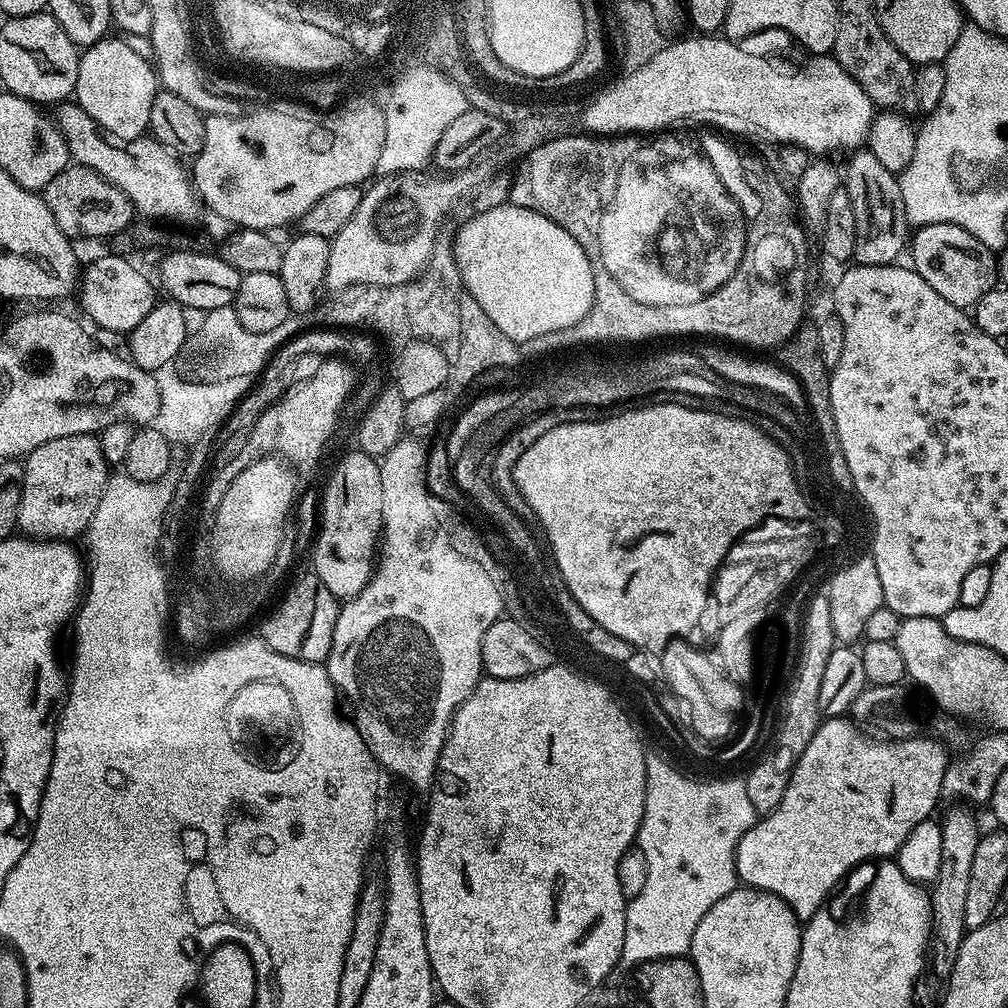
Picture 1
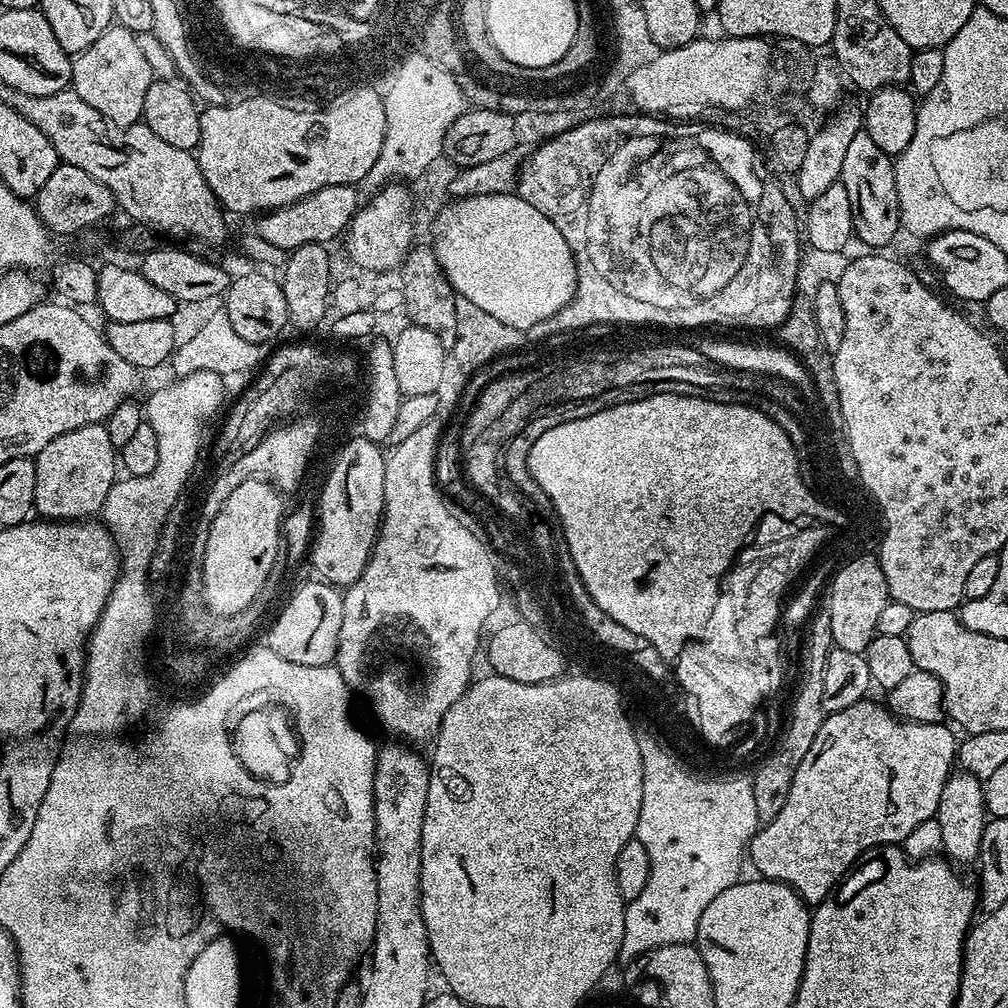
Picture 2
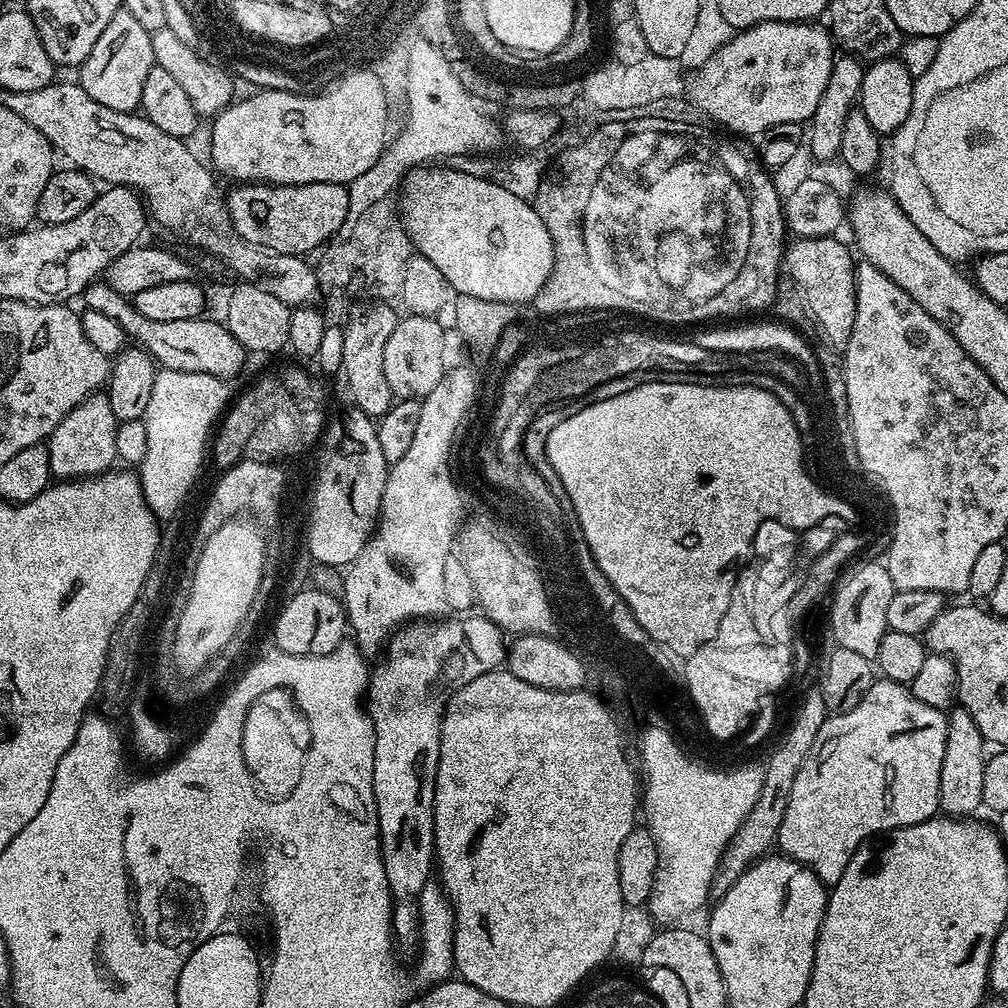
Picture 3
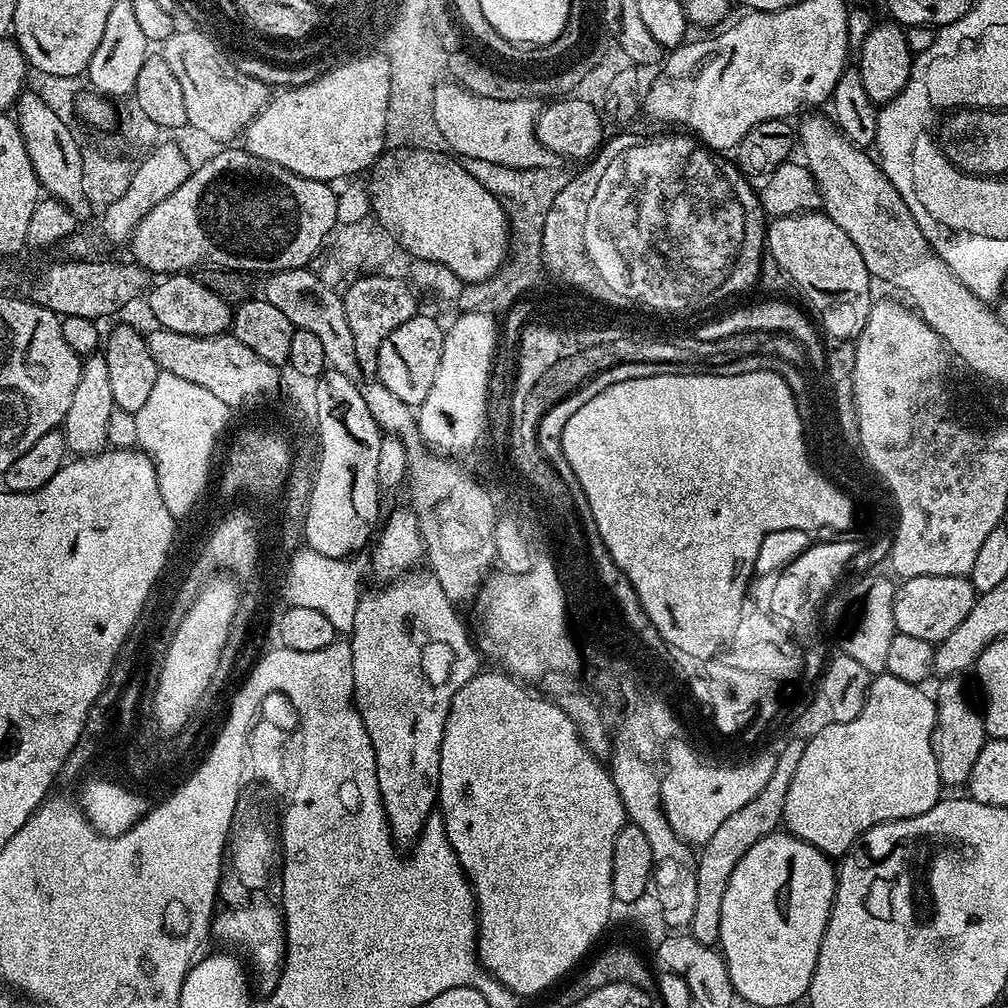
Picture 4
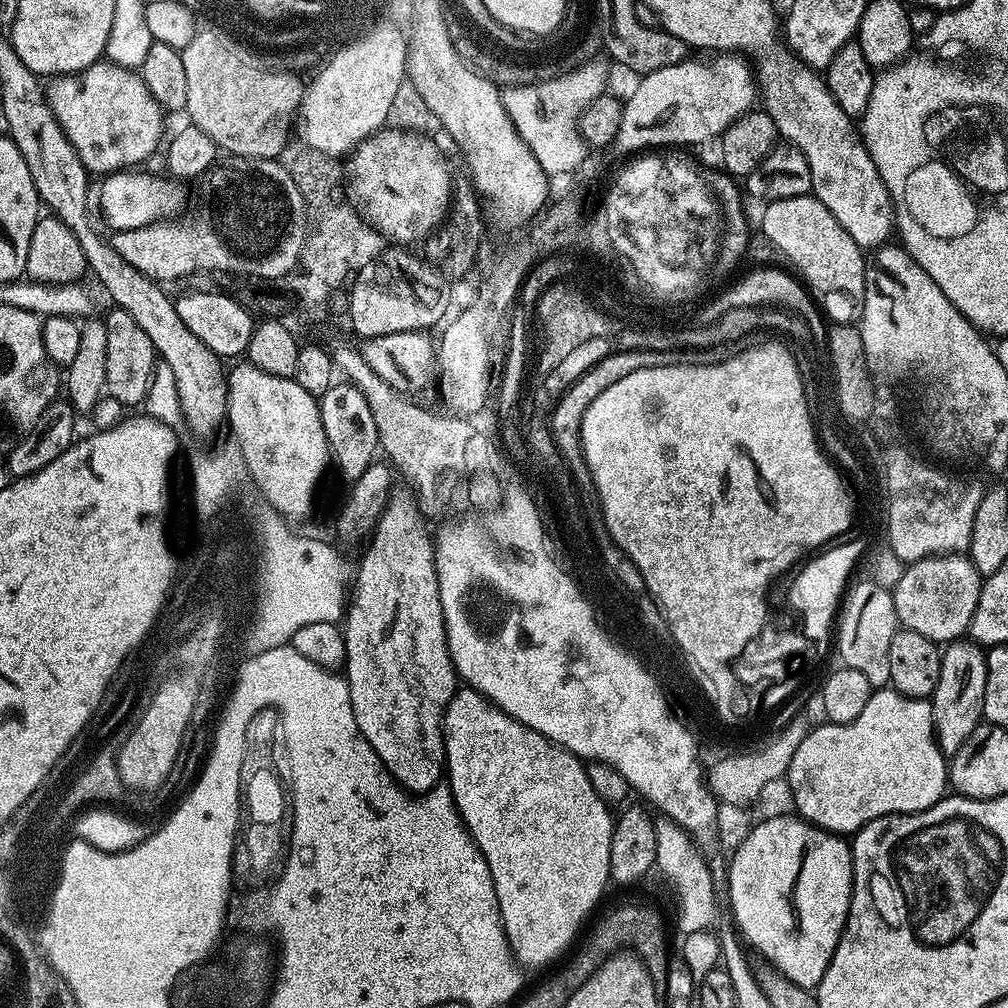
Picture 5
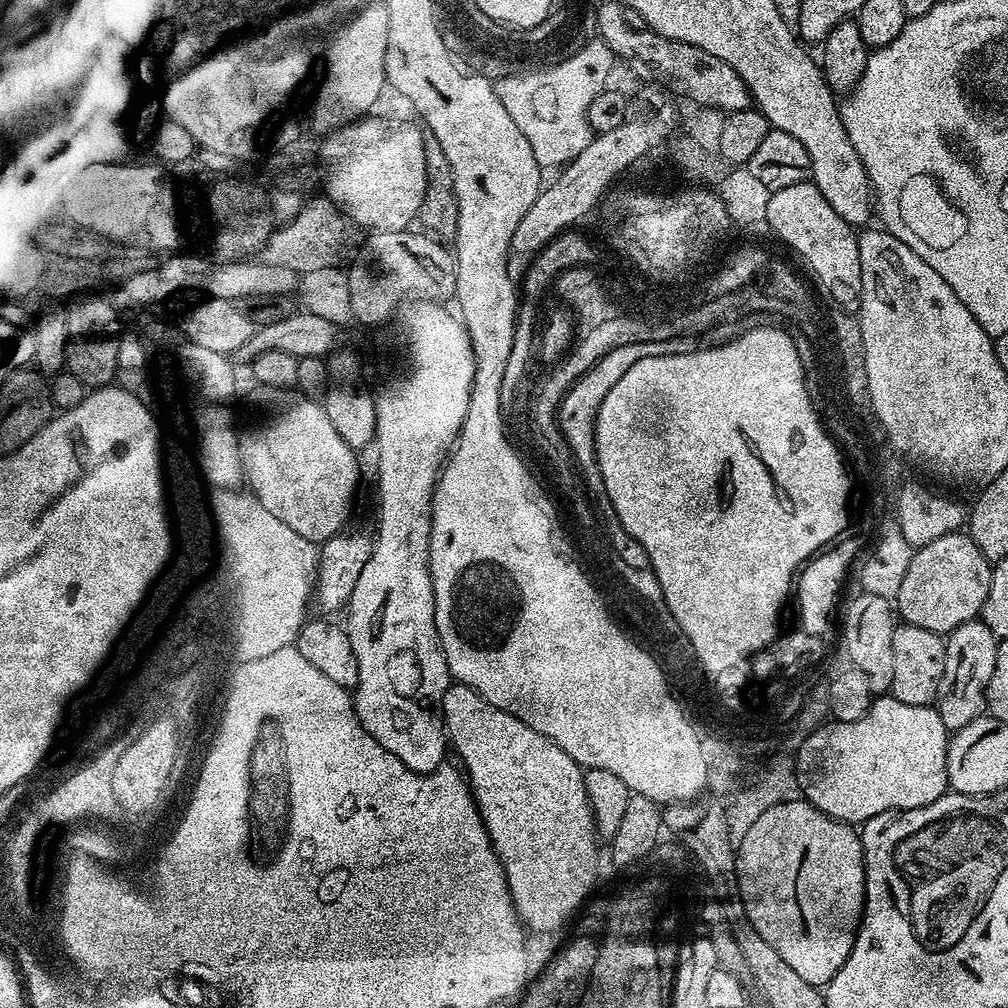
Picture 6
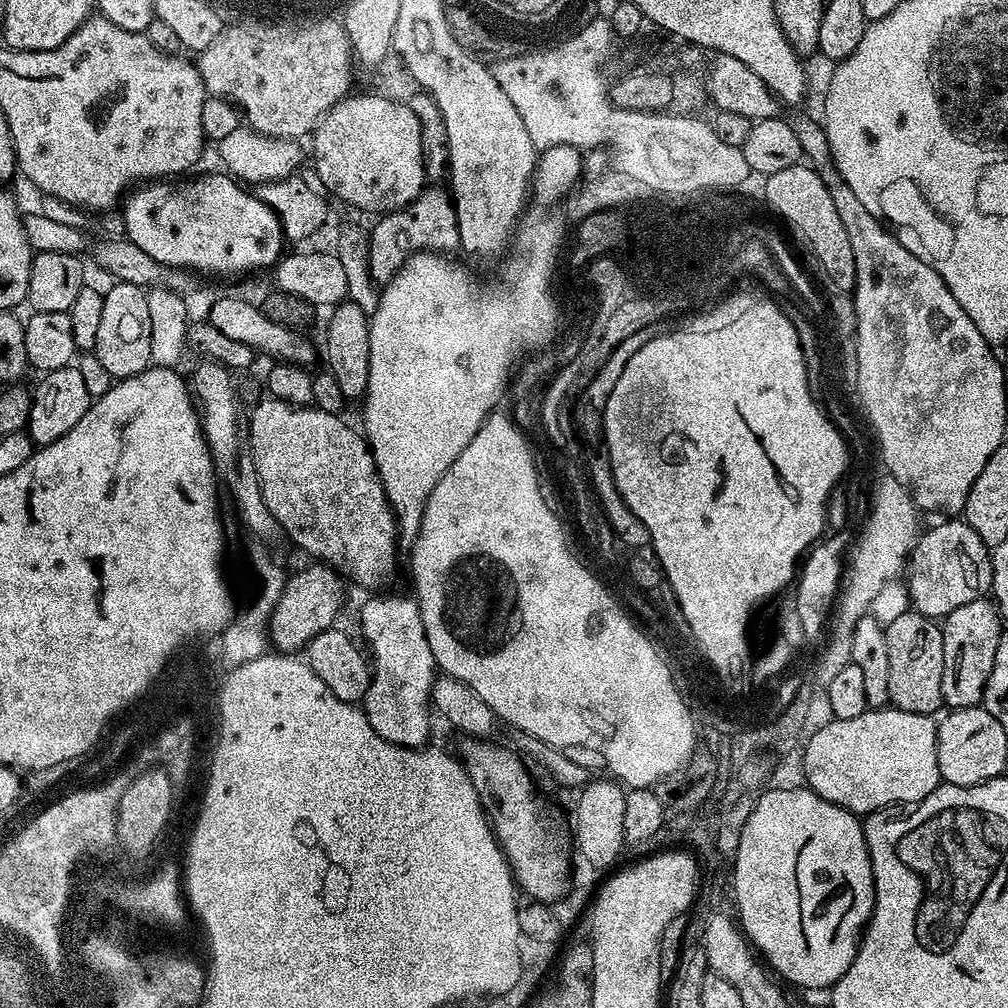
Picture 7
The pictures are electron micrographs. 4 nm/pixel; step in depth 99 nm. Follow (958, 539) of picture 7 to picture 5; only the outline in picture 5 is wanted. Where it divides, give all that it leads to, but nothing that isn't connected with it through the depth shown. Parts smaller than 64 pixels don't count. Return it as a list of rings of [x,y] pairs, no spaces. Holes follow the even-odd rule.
[[[964,554],[928,556],[903,569],[900,581],[891,589],[900,628],[914,630],[937,642],[959,640],[965,635],[978,606],[982,577]]]

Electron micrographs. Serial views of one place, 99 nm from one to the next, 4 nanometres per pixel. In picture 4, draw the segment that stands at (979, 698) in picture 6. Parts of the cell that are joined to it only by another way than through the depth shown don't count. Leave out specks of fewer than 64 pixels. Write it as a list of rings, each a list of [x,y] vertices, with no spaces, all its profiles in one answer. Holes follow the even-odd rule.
[[[949,676],[941,679],[940,689],[934,692],[936,701],[936,728],[932,732],[932,749],[934,758],[938,762],[938,774],[941,785],[967,785],[970,770],[974,770],[974,761],[982,750],[986,733],[984,717],[981,709],[972,705],[968,692],[964,689],[963,679],[960,676]]]

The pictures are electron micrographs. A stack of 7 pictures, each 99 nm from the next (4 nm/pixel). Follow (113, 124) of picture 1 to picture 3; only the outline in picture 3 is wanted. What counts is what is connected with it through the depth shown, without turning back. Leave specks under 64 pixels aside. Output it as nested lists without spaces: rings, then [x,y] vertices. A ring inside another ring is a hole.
[[[122,6],[110,18],[106,30],[102,30],[98,42],[94,42],[94,50],[79,65],[78,83],[94,102],[102,102],[110,110],[135,113],[140,107],[142,82],[146,82],[146,74],[150,74],[153,66],[152,33],[142,30],[142,25]]]

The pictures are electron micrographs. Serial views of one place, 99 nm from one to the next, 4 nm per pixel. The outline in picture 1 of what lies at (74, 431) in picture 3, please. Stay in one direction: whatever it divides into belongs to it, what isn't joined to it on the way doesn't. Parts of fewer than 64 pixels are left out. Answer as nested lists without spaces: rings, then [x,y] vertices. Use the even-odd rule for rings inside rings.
[[[95,435],[67,436],[54,438],[23,457],[24,481],[22,482],[22,502],[18,502],[16,527],[25,537],[34,540],[75,541],[75,536],[83,537],[88,530],[88,523],[102,502],[102,494],[108,485],[110,466],[102,454],[102,446]]]

